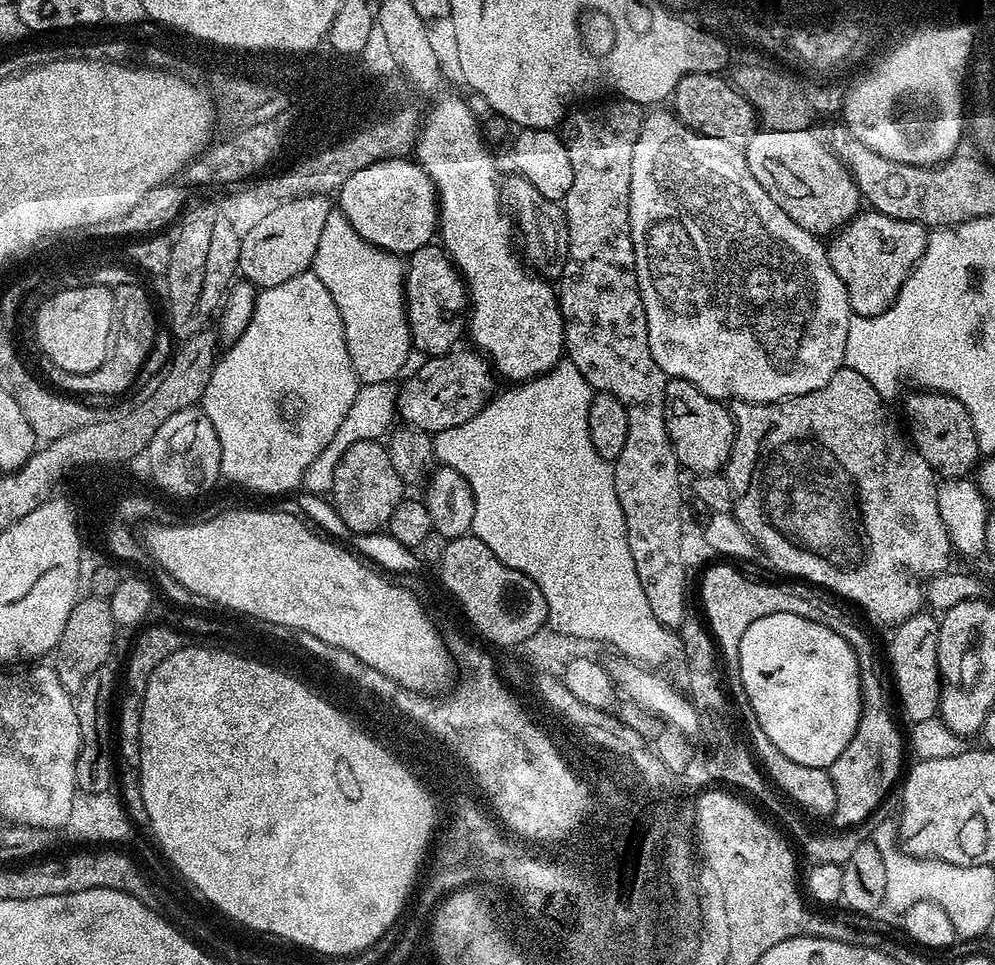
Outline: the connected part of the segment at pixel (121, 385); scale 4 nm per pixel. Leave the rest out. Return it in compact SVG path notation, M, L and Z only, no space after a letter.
M139 283L118 285L114 288L112 293L112 339L108 342L108 353L102 366L98 366L98 370L86 374L74 374L73 372L58 374L56 364L49 356L39 357L40 368L44 371L45 376L43 379L50 382L53 389L64 394L102 394L105 398L112 398L119 392L126 391L132 383L135 385L139 381L140 371L150 354L158 331L152 300L141 288Z

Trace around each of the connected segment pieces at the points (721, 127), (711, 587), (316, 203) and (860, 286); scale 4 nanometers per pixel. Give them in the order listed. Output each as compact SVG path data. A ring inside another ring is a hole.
M687 72L672 91L670 108L687 128L710 138L722 138L722 142L743 146L758 131L758 117L746 97L722 77L715 72Z
M722 562L726 564L716 564L713 563L709 565L702 573L702 580L700 582L700 592L702 594L702 606L706 614L706 624L718 649L718 654L722 663L722 672L724 675L724 684L731 696L733 705L734 702L737 708L740 710L742 720L746 726L747 732L750 734L751 738L754 740L761 741L763 739L763 732L761 726L758 724L757 715L754 714L753 707L749 704L749 698L746 696L745 687L742 686L742 674L741 674L741 663L738 659L738 648L741 644L741 638L746 632L747 627L751 623L758 620L758 618L764 618L767 614L772 614L772 608L816 608L816 622L820 625L826 626L828 629L833 630L836 634L846 638L846 642L855 652L856 661L859 664L860 673L866 674L871 672L871 651L875 648L875 643L871 641L867 632L860 628L843 610L834 602L828 600L830 599L827 595L824 596L808 596L806 594L802 595L790 587L784 584L772 584L770 582L760 582L754 580L744 574L742 574L738 569L730 566L731 563Z
M325 194L297 196L285 199L282 202L284 203L273 205L266 217L240 239L237 271L245 281L251 282L260 290L278 286L278 284L311 269L324 225L329 214L334 210L333 201Z
M861 211L827 241L830 266L842 278L848 305L856 316L882 314L898 298L898 290L926 250L929 229L918 222L890 218L881 212Z

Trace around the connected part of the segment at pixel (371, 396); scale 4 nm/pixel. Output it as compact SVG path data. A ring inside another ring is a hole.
M392 382L365 384L360 387L354 398L354 406L350 406L350 414L346 414L342 426L336 431L334 438L326 446L326 450L322 450L322 454L318 454L318 458L314 458L314 462L308 468L308 473L304 475L303 483L306 485L307 491L319 494L331 493L334 486L334 470L338 470L338 462L342 462L342 454L346 454L346 450L350 450L350 446L354 446L354 442L379 441L393 427L392 419L395 421L398 416L397 395L397 385Z

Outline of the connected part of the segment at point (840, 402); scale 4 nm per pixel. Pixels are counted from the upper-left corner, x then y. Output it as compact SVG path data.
M841 366L834 374L834 378L830 378L830 382L826 382L826 386L822 386L810 394L792 396L789 400L775 400L772 404L751 404L745 400L737 400L730 408L732 419L736 421L736 437L732 443L732 453L726 465L726 479L732 491L731 514L735 516L738 523L742 526L742 530L753 540L755 547L759 549L761 553L764 551L765 558L768 559L778 571L785 572L788 576L801 576L802 579L809 580L812 584L821 584L822 587L829 588L829 590L824 589L829 593L837 592L838 595L845 596L848 600L853 600L858 607L864 608L865 614L868 615L870 619L877 620L880 624L895 626L906 618L913 616L914 613L921 611L922 605L926 600L924 597L924 584L922 582L938 575L939 572L949 571L951 564L948 563L951 562L952 556L954 557L954 549L950 534L946 530L946 526L942 522L942 515L939 514L938 510L938 473L926 462L926 458L922 458L920 451L910 443L909 437L906 435L902 424L902 429L900 429L900 424L896 421L895 414L888 408L891 408L889 401L885 400L883 396L880 396L878 390L874 390L874 386L870 386L870 382L866 382L866 378L862 378L862 374L858 374L858 370L847 366Z

